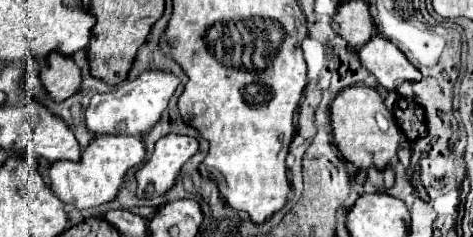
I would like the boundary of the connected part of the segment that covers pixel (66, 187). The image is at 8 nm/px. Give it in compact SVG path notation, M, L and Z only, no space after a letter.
M99 135L89 147L81 153L81 161L55 161L49 169L51 175L51 191L63 203L71 203L77 209L89 209L115 199L123 175L127 169L139 165L145 159L145 147L139 137L123 137L123 135Z

